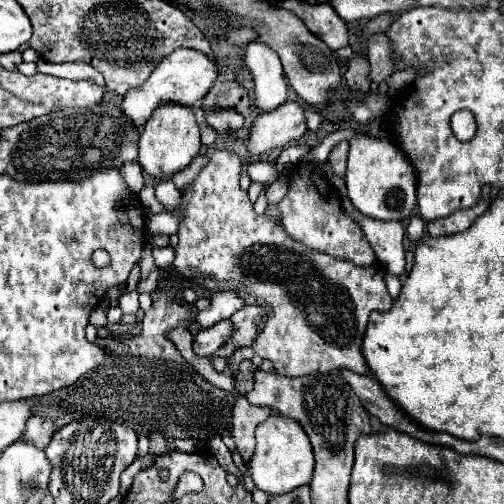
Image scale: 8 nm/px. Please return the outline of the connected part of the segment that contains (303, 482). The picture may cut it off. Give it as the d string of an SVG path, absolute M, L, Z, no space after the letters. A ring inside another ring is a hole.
M280 414L270 416L262 426L256 428L256 448L250 460L250 474L258 490L264 490L270 496L288 494L300 486L308 486L314 472L314 454L308 442L308 436L302 432L300 424L284 418Z

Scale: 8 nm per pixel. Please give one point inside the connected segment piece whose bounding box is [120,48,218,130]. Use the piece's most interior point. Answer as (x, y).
(185, 76)

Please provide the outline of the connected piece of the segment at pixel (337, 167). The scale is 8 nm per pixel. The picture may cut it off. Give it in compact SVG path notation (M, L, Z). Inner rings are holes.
M342 140L332 148L328 164L334 168L334 172L338 176L344 176L346 174L346 160L348 160L348 140Z

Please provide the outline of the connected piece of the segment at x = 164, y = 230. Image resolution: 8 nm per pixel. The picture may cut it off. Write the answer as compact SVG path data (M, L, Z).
M160 212L160 214L154 214L146 220L146 228L152 232L152 234L166 234L166 236L172 236L178 232L178 224L180 224L180 218L182 214L172 214L172 212Z

